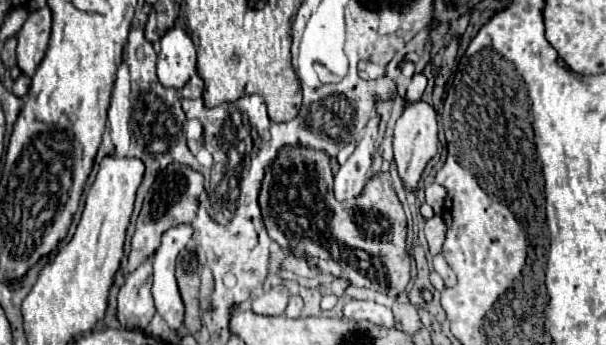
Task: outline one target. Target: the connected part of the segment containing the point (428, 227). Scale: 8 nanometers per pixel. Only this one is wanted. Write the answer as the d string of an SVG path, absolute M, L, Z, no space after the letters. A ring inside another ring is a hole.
M441 218L427 220L427 224L425 224L425 236L427 236L427 242L429 242L431 254L433 256L439 254L441 246L443 246L443 240L445 240L445 222Z

